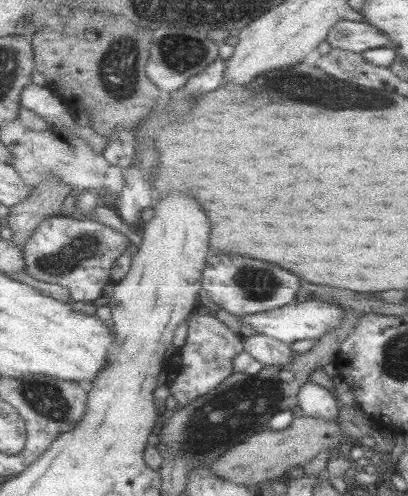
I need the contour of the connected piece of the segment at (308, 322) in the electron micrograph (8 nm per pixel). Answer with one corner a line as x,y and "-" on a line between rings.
308,298
303,302
293,302
281,308
258,312
249,316
238,317
241,323
251,326
257,333
265,334
281,340
287,344
297,342
305,338
316,338
319,340
325,333
343,324
347,318
348,310
343,310
335,303
327,303

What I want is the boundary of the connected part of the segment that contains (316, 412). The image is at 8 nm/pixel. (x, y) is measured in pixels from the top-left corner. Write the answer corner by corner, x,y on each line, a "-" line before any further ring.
308,381
300,388
298,399
304,414
315,418
339,421
339,401
327,388

